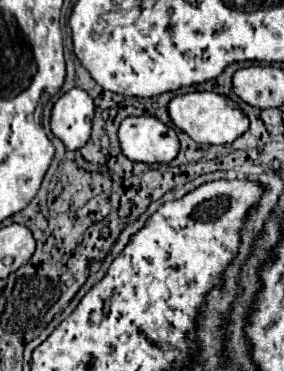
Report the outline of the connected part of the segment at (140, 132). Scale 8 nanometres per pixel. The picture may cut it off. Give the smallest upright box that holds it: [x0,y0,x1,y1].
[118,115,180,163]

